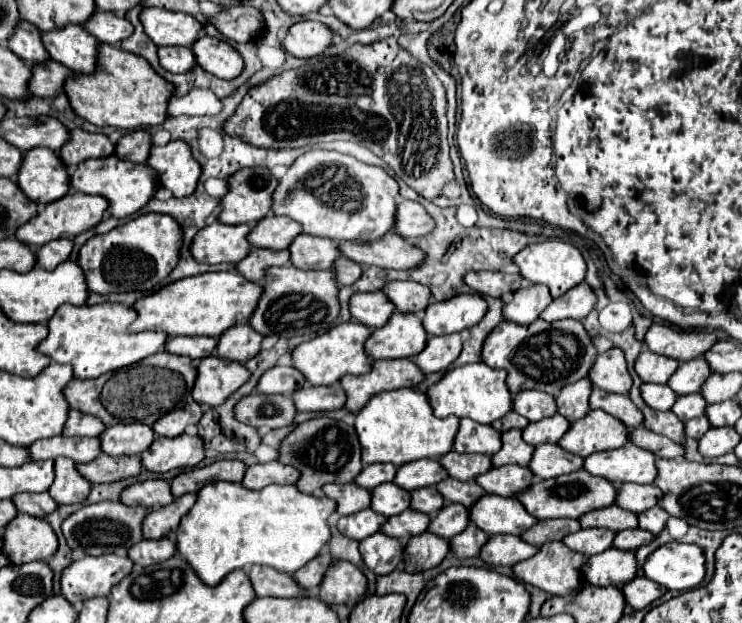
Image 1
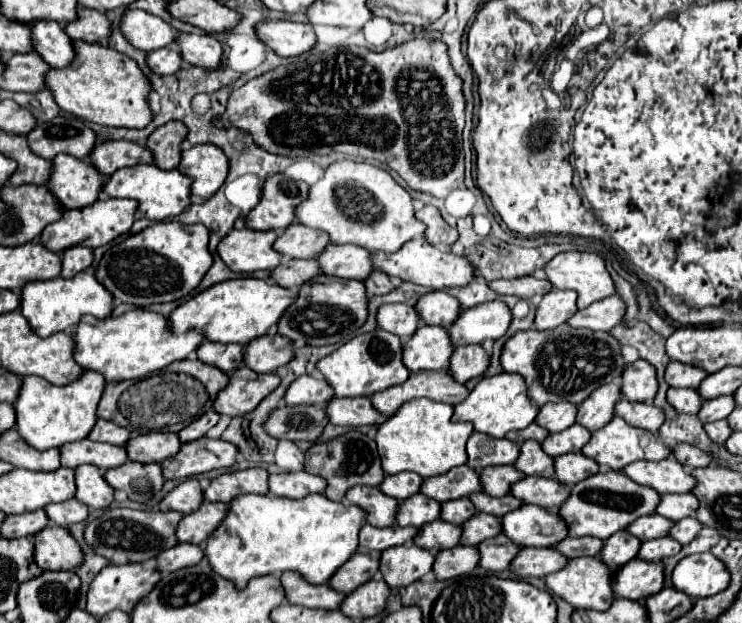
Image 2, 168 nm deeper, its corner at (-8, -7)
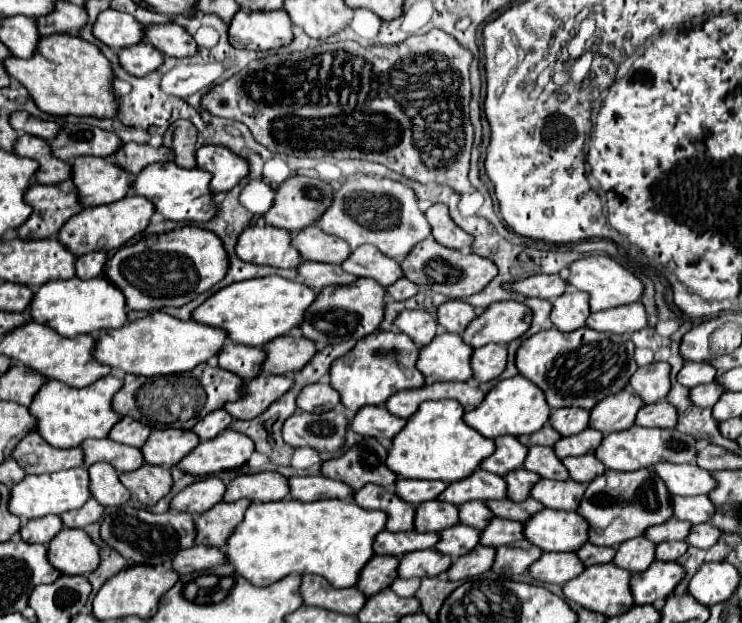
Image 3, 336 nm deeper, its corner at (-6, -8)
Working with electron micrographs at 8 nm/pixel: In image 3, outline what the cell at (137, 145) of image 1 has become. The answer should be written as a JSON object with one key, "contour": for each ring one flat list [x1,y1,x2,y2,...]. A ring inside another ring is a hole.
{"contour":[[175,121,165,137,163,137,165,147,173,147,175,151,175,163,183,169,193,169,195,163,195,151,197,151,197,129,191,121]]}

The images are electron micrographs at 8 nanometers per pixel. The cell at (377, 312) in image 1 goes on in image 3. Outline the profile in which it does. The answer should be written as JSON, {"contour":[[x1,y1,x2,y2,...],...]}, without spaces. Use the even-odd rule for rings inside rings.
{"contour":[[403,311,395,321,395,329,409,335,419,347,431,343,437,335,437,327,439,323,429,311]]}

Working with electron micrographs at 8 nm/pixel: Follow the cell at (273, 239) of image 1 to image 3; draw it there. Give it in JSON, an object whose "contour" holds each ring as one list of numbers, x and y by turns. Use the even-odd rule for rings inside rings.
{"contour":[[317,225,301,229,293,237,293,247,303,255,303,259,333,263,333,265,341,265,343,259,351,255,351,247,343,239,327,235]]}

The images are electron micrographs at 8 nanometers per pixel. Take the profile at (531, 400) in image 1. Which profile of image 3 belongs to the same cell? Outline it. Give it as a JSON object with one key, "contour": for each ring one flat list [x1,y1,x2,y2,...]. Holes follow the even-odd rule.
{"contour":[[565,407,557,409,551,413,549,423,563,435,577,435,589,427,589,415,591,411,587,409,575,409,575,407]]}

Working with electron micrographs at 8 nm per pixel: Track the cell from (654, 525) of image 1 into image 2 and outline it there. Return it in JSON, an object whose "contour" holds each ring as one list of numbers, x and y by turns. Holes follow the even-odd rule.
{"contour":[[681,518,681,522,673,524,673,530,669,530,669,536,681,544,687,544,697,536,699,528,701,524,695,518]]}

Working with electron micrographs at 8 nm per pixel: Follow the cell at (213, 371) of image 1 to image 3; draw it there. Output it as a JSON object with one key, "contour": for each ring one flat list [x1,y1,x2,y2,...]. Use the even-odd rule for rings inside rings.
{"contour":[[261,373,259,377,247,381,245,391,247,395,239,401,227,403,225,411,229,411,235,419,255,419,259,417,273,401,285,395,293,385,291,375,273,375]]}

